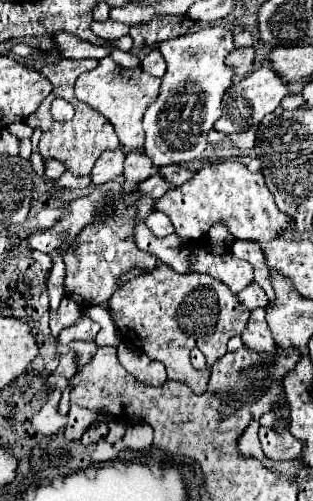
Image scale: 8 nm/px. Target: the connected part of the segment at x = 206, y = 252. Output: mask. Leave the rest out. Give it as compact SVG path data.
M207 241L195 243L191 255L191 271L207 273L217 281L223 281L233 293L243 291L253 283L253 267L247 261L233 257L231 249L209 245Z

